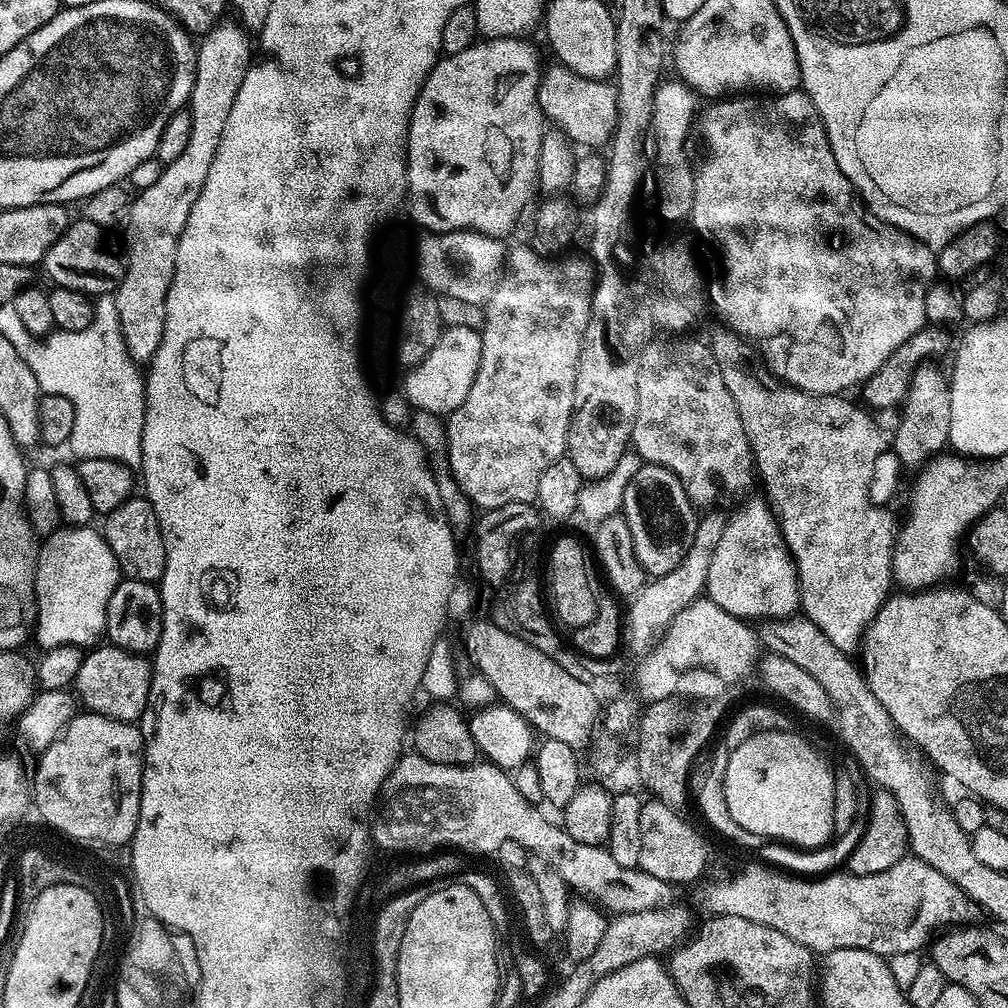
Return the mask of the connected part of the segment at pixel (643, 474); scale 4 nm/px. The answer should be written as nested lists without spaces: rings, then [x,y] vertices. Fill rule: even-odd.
[[[644,462],[625,488],[622,514],[630,526],[634,554],[649,577],[666,576],[682,563],[696,532],[698,512],[673,472]]]

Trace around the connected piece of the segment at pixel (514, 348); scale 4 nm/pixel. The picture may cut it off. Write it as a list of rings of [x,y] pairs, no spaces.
[[[516,248],[507,253],[502,265],[502,271],[488,294],[483,305],[484,328],[480,333],[480,365],[474,374],[474,382],[470,386],[470,394],[466,394],[466,402],[458,406],[446,420],[446,449],[448,448],[447,471],[456,480],[456,484],[464,492],[477,509],[487,510],[506,506],[506,502],[532,502],[536,499],[538,478],[542,478],[542,470],[546,466],[557,464],[565,455],[568,444],[568,423],[572,417],[572,403],[574,402],[574,382],[576,381],[576,363],[580,353],[582,334],[586,330],[586,322],[590,322],[590,306],[592,296],[596,293],[598,269],[591,259],[588,260],[556,260],[560,258],[545,258],[539,251],[527,252],[524,248]]]

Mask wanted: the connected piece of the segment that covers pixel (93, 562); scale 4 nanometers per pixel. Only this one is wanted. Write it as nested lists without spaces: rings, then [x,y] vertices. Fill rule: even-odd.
[[[60,526],[45,544],[43,541],[39,545],[34,640],[41,644],[41,649],[74,646],[84,650],[105,635],[110,594],[119,586],[122,573],[114,550],[104,541],[103,531],[95,532],[93,528]]]

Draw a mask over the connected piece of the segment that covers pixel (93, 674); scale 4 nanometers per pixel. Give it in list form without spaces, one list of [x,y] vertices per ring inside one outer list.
[[[104,642],[85,655],[77,672],[74,692],[79,703],[89,712],[115,720],[136,722],[146,710],[151,681],[152,662],[147,655],[127,652],[111,642]]]

